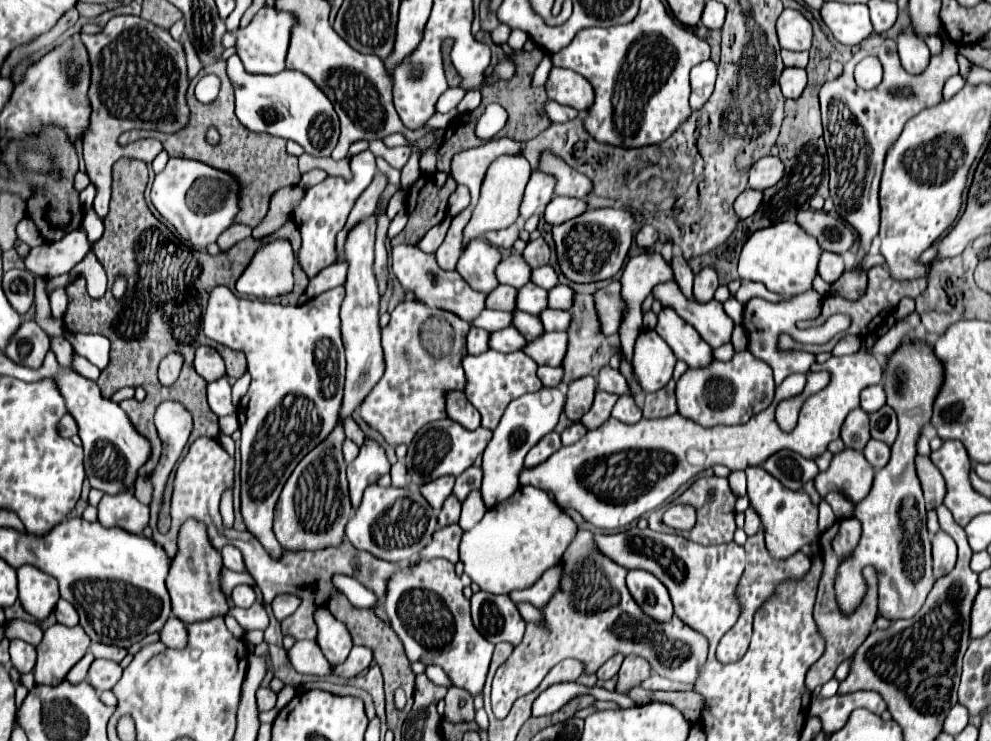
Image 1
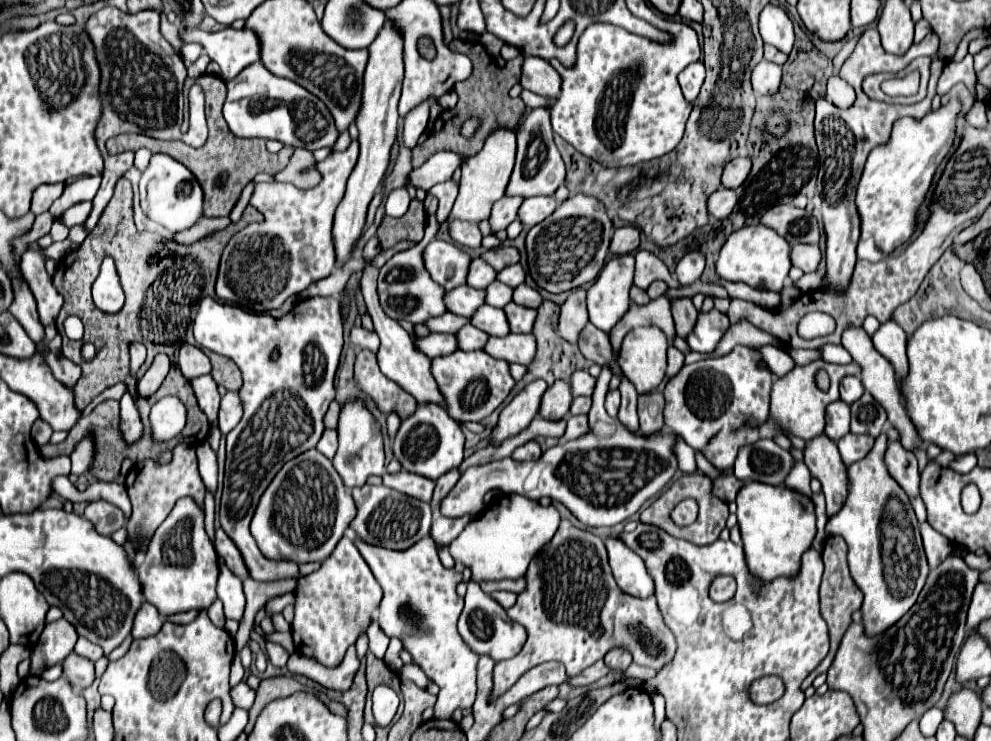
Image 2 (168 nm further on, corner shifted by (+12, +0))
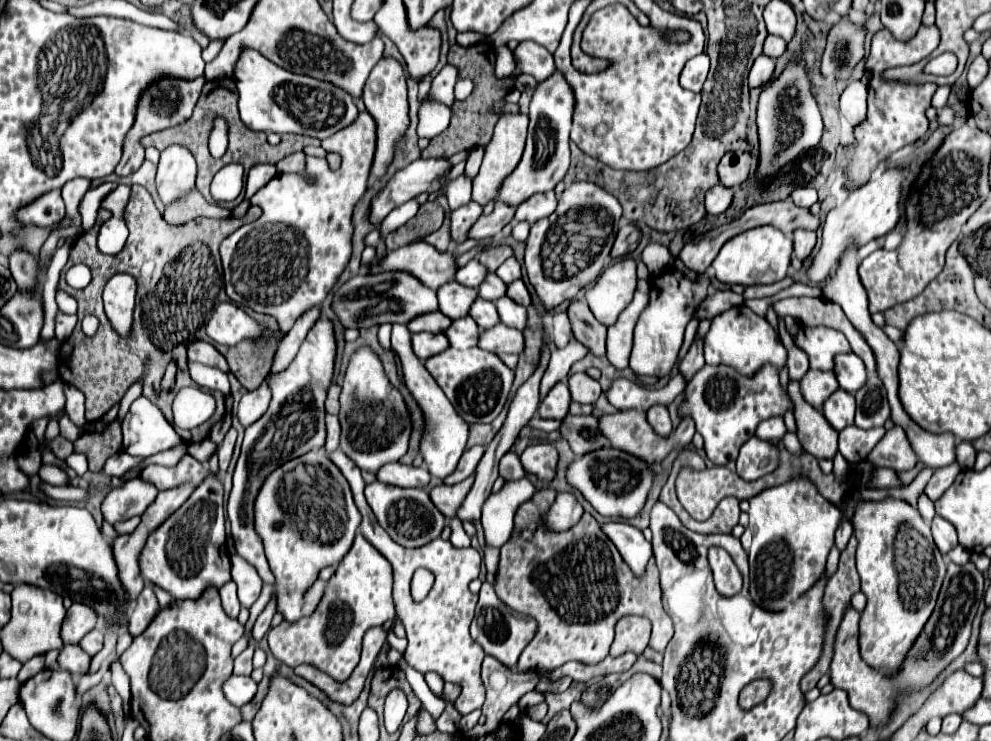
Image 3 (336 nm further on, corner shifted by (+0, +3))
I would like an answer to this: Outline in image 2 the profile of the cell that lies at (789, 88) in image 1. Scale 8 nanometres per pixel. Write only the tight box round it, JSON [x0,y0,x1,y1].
[750,60,780,94]

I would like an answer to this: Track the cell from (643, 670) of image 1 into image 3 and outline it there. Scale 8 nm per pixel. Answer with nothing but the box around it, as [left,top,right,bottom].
[610,615,650,657]

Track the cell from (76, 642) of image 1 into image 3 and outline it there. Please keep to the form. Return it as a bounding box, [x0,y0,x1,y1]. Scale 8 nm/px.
[60,603,98,645]

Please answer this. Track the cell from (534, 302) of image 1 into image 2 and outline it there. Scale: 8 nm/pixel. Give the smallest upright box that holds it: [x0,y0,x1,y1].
[486,282,512,308]

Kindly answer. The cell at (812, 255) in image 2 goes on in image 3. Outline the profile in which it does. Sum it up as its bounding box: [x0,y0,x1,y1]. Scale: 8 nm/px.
[794,229,816,261]

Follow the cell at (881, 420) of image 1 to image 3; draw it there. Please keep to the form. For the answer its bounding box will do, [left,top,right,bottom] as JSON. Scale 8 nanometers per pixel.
[854,375,890,429]

